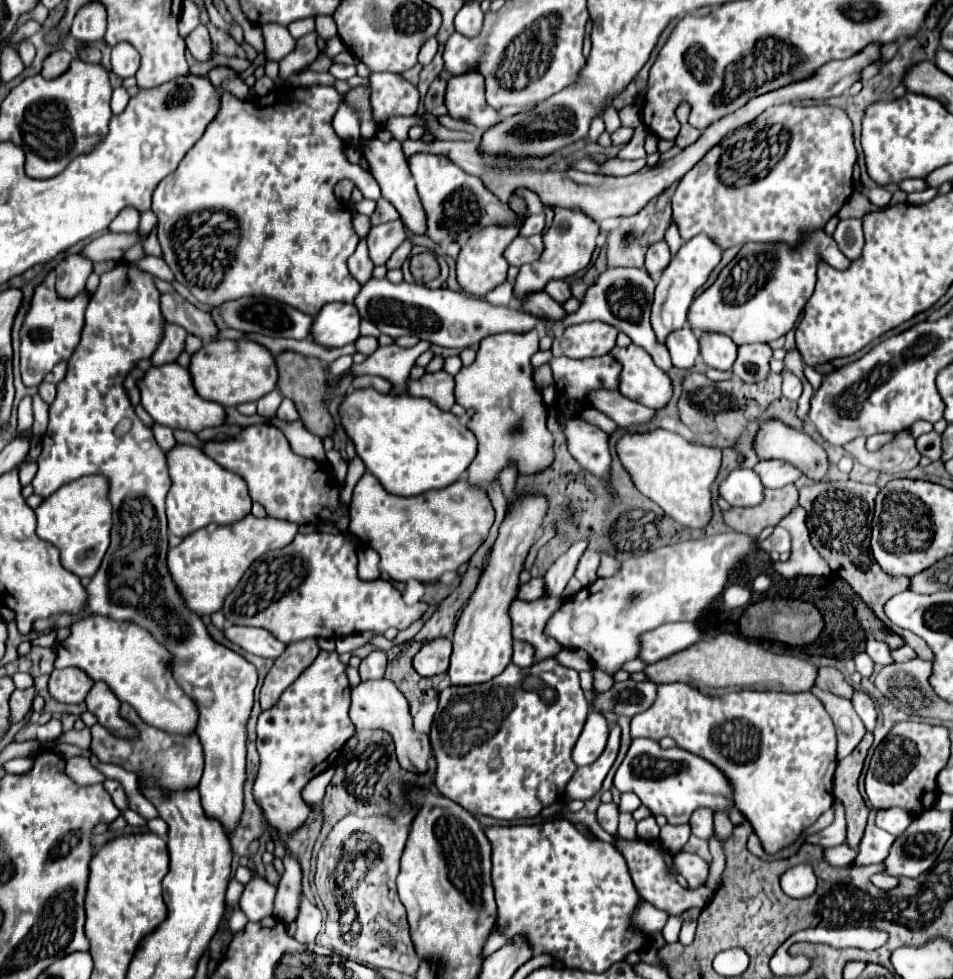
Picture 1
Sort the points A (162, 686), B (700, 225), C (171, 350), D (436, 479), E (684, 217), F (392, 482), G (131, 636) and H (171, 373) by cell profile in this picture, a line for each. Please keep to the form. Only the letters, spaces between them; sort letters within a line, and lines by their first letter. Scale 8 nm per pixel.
A G
B E
C
D F
H

